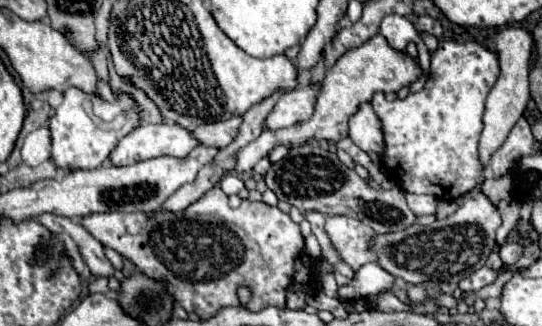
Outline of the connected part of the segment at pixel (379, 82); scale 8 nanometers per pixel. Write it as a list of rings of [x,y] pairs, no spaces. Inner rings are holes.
[[[381,34],[373,36],[371,40],[361,44],[361,48],[353,48],[353,52],[345,52],[345,56],[341,56],[335,62],[335,66],[327,70],[327,76],[321,82],[321,92],[317,96],[315,112],[307,122],[297,124],[293,128],[277,130],[277,132],[271,132],[271,130],[261,132],[261,136],[257,140],[253,140],[251,144],[247,144],[243,150],[237,152],[237,170],[239,172],[251,170],[255,166],[255,162],[259,162],[263,156],[267,156],[269,150],[279,144],[289,144],[289,146],[297,148],[297,146],[303,146],[309,138],[335,140],[335,142],[347,138],[349,136],[349,132],[347,132],[349,116],[353,116],[353,112],[357,112],[357,108],[361,108],[361,104],[369,102],[375,92],[383,92],[383,94],[399,92],[403,86],[413,84],[421,76],[423,76],[423,70],[421,70],[421,64],[417,58],[409,56],[405,50],[391,48],[389,42]]]

